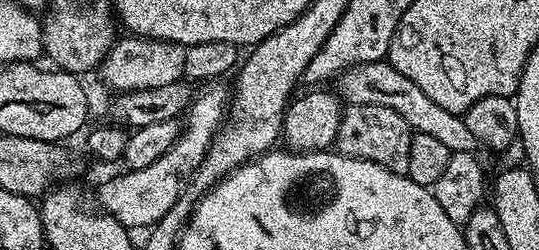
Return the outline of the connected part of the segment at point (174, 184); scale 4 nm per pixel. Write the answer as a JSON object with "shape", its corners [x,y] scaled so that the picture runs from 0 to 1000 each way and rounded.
{"shape":[[[412,328],[391,332],[377,348],[382,352],[377,368],[369,364],[362,380],[341,452],[341,492],[336,500],[330,564],[310,608],[297,616],[297,632],[282,648],[282,664],[267,664],[267,680],[250,688],[228,684],[228,704],[212,704],[184,744],[180,812],[187,844],[215,872],[215,888],[237,916],[276,920],[297,888],[297,872],[304,872],[304,856],[312,856],[312,840],[319,840],[319,824],[327,824],[327,808],[338,788],[338,764],[353,732],[384,592],[390,588],[390,564],[419,476],[430,368],[416,340]]]}

